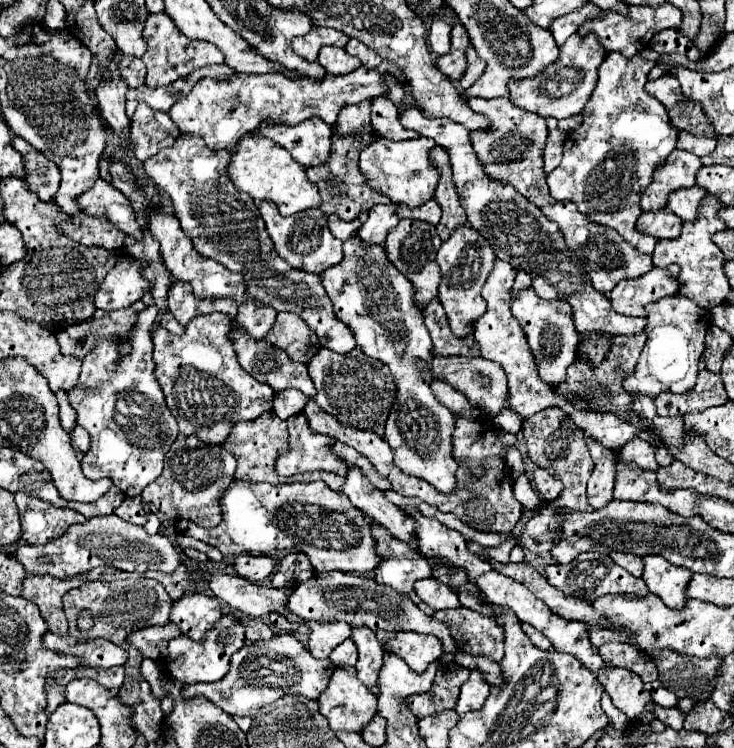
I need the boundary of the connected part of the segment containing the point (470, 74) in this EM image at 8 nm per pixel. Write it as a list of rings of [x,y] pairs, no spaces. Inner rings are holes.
[[[469,47],[469,69],[467,69],[465,77],[459,81],[461,87],[467,89],[467,87],[481,75],[481,69],[483,69],[483,67],[485,67],[485,65],[481,65],[481,59],[479,59],[477,53],[473,51],[473,47]]]

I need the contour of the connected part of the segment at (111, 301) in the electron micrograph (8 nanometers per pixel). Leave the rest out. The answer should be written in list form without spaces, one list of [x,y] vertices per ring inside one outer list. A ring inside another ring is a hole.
[[[123,257],[101,283],[95,305],[105,311],[129,307],[137,299],[143,297],[145,291],[151,289],[151,283],[139,273],[139,261],[131,257]]]

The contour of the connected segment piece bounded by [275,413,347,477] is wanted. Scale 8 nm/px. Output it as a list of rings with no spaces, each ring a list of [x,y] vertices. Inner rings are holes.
[[[293,415],[287,419],[289,449],[281,451],[275,459],[277,475],[297,475],[305,471],[333,471],[347,475],[347,463],[331,455],[331,437],[313,433],[305,421],[305,415]]]

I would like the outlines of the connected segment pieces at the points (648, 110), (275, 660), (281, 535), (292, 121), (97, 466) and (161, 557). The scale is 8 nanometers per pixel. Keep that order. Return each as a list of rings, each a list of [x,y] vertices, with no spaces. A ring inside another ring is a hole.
[[[609,53],[605,57],[605,61],[599,65],[597,87],[591,99],[587,101],[585,109],[581,111],[583,123],[579,125],[579,129],[567,135],[565,147],[563,147],[563,159],[559,167],[555,167],[547,175],[549,191],[557,201],[573,201],[577,209],[583,215],[593,217],[595,223],[607,225],[619,231],[619,235],[629,245],[633,245],[639,253],[653,253],[657,243],[655,237],[637,233],[635,229],[635,221],[641,215],[641,209],[639,209],[641,193],[649,187],[655,169],[659,165],[665,165],[665,159],[675,149],[677,135],[679,135],[679,129],[673,127],[669,121],[667,109],[643,89],[643,85],[647,83],[647,73],[653,65],[655,65],[653,61],[643,61],[639,55],[627,59],[627,57],[621,57],[619,53]]]
[[[283,633],[283,635],[273,635],[267,641],[255,641],[243,645],[237,653],[233,653],[231,669],[221,681],[211,683],[209,687],[187,685],[183,697],[195,697],[201,693],[229,715],[255,717],[261,707],[289,693],[317,699],[319,693],[327,689],[331,675],[333,675],[333,665],[329,665],[329,659],[311,657],[307,647],[293,633]]]
[[[233,481],[229,489],[221,497],[221,509],[223,519],[221,523],[207,531],[201,527],[191,527],[191,521],[175,521],[177,533],[191,535],[199,541],[205,541],[207,545],[213,545],[223,555],[269,555],[271,551],[291,551],[301,549],[309,559],[315,571],[353,571],[359,575],[371,573],[379,561],[381,555],[377,553],[377,541],[371,535],[371,525],[367,517],[351,505],[351,501],[333,489],[329,489],[323,481],[313,483],[289,483],[289,485],[271,485],[271,483],[247,483],[247,481]]]
[[[383,61],[373,71],[359,67],[347,75],[325,75],[323,81],[311,81],[309,77],[289,79],[283,73],[265,73],[265,75],[235,73],[229,79],[221,79],[221,81],[203,77],[193,85],[189,95],[179,99],[167,111],[167,115],[173,119],[173,123],[179,127],[181,133],[203,137],[209,149],[213,151],[233,149],[233,145],[243,133],[259,129],[261,123],[297,125],[317,115],[325,123],[333,125],[341,105],[355,105],[367,97],[383,95],[385,93],[385,83],[383,83],[385,73],[397,75],[397,79],[405,81],[401,77],[401,71],[391,61]]]
[[[155,305],[143,309],[125,335],[97,339],[95,349],[83,359],[77,387],[69,393],[69,403],[77,411],[77,425],[89,429],[91,435],[91,447],[81,459],[85,477],[111,477],[127,497],[141,495],[161,475],[163,457],[179,435],[177,421],[169,413],[163,391],[153,377],[151,333],[157,313],[159,309]],[[123,343],[131,345],[131,353],[125,357],[119,353]],[[81,389],[93,389],[93,393],[81,393]]]
[[[117,515],[91,517],[83,525],[71,525],[61,537],[55,537],[43,545],[19,545],[11,553],[11,557],[19,561],[27,573],[33,575],[49,573],[59,579],[73,577],[77,573],[87,573],[89,569],[99,565],[109,565],[121,571],[137,571],[137,573],[145,573],[149,569],[171,573],[183,561],[175,545],[171,545],[171,541],[165,535],[159,533],[149,535],[145,533],[143,527],[127,523]]]

